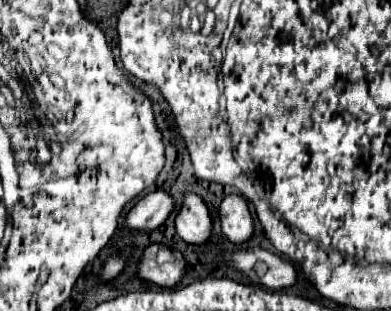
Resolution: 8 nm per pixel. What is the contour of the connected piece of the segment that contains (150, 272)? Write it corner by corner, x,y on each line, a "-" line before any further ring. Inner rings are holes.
158,243
148,245
144,249
140,261
138,261
136,275
138,275
138,279
150,281
150,283
154,283
158,287
174,287
182,279
182,275
184,275
186,261
184,261
184,257
182,257
180,251
172,251
172,255
174,255
172,261
158,263
156,261
156,255
162,249
166,249
166,247
164,245
158,245

